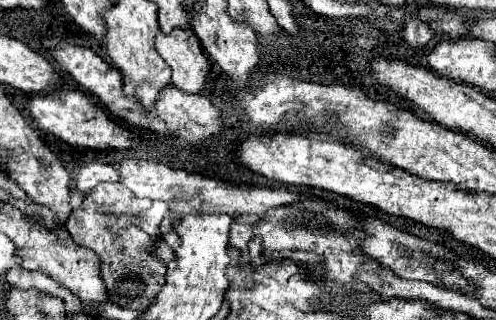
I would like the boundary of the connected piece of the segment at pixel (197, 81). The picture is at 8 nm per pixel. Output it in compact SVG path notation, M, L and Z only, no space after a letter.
M172 31L170 35L158 33L158 53L172 69L172 83L184 93L196 95L204 91L208 59L192 31Z

